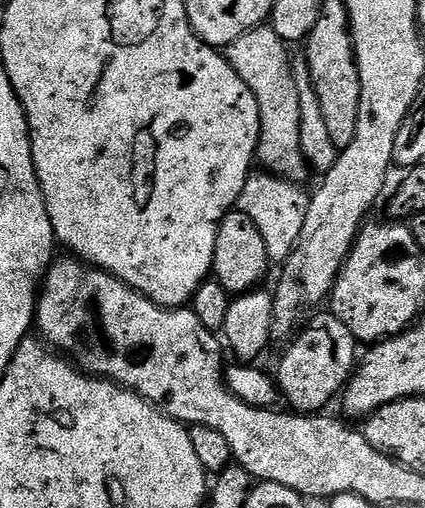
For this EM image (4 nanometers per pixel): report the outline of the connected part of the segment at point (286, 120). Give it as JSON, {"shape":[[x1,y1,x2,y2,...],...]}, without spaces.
{"shape":[[262,24,249,30,227,48,231,68,257,98,261,113,261,137,255,155,268,173,288,182,304,183,306,160,300,150,299,95,290,70,290,55,285,55,286,43,273,31,272,25]]}

